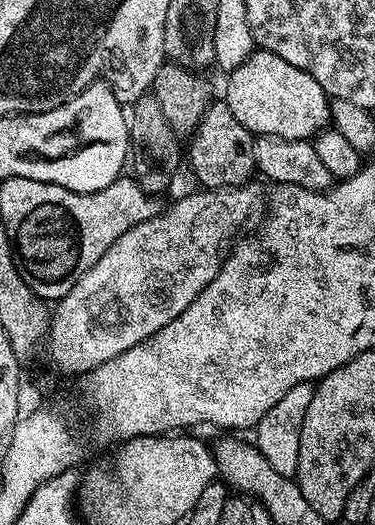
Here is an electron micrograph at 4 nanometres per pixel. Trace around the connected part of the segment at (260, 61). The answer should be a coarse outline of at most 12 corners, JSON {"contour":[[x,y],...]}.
{"contour":[[255,50],[224,99],[255,137],[310,140],[331,97],[304,70]]}

